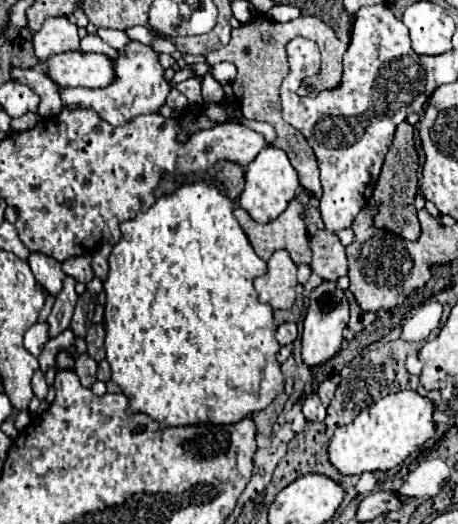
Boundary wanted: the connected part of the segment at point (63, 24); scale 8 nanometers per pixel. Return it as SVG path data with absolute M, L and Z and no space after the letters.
M49 17L33 35L33 47L39 59L47 59L55 53L79 51L77 25L73 25L67 17Z

